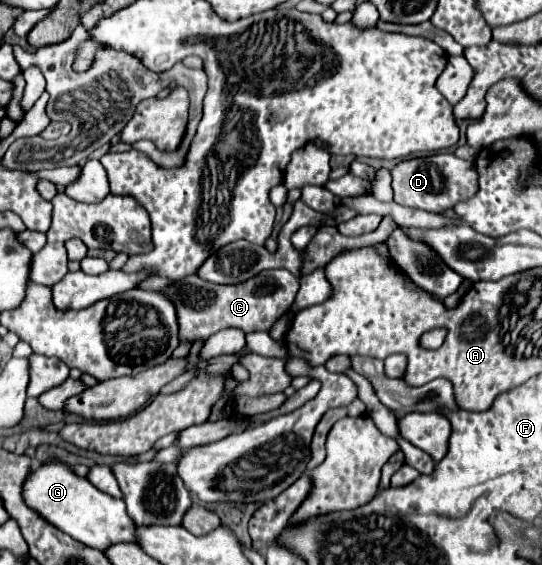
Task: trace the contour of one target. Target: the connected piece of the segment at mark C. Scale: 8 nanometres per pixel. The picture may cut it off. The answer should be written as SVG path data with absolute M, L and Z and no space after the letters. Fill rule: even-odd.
M263 270L255 278L241 284L213 284L191 274L183 280L171 282L163 294L175 304L179 322L179 340L197 342L207 340L211 334L225 328L239 328L245 334L257 330L271 330L273 322L281 318L295 302L299 290L299 280L289 274L289 270Z

